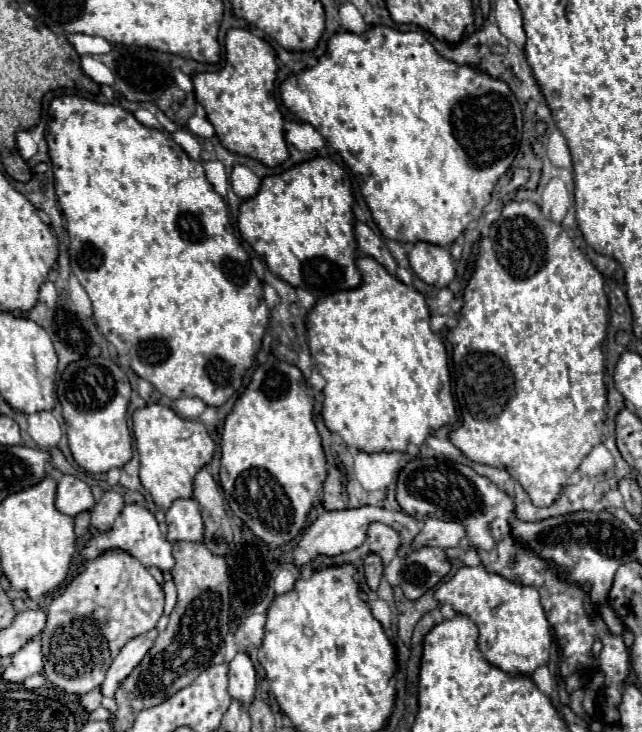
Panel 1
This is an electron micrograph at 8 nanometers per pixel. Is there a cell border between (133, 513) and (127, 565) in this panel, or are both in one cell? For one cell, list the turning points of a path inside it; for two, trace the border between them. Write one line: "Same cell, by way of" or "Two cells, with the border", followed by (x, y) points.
Two cells, with the border (76, 571), (83, 569), (86, 560), (96, 558), (104, 550), (112, 548), (121, 548), (129, 552), (149, 569)

